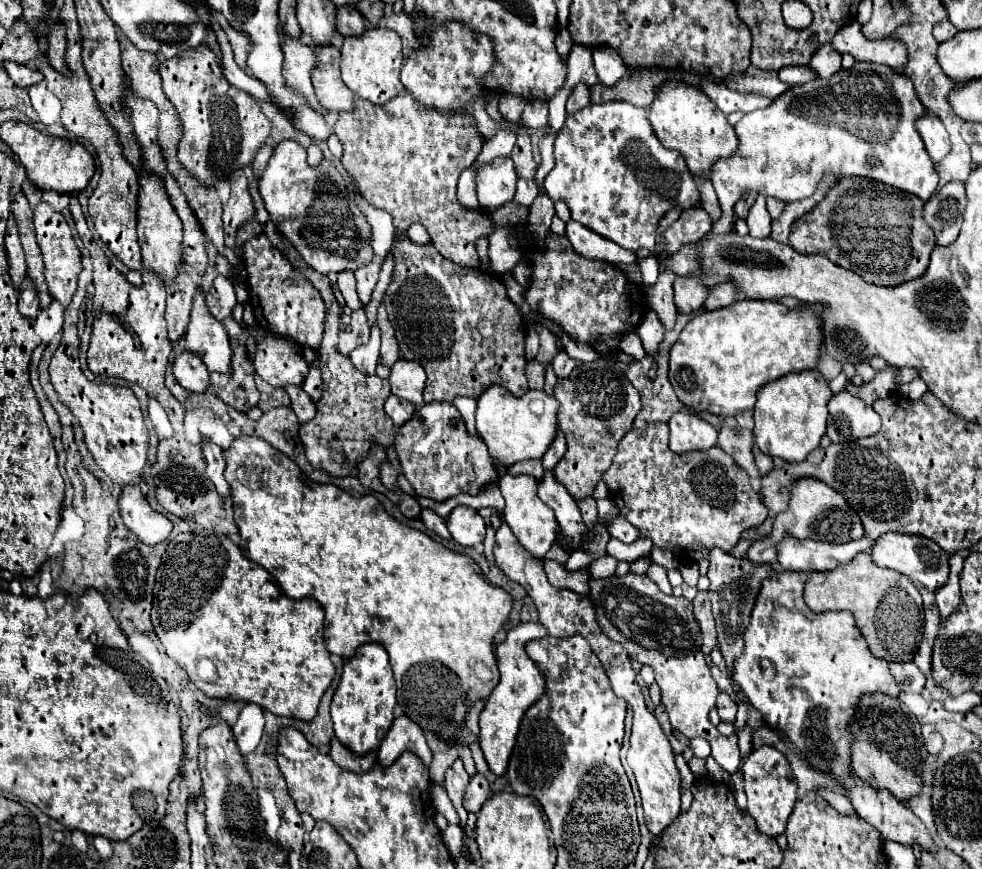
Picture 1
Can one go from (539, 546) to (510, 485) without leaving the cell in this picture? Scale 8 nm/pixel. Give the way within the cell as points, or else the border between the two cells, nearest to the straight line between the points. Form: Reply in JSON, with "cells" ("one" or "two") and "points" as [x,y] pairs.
{"cells":"one","points":[[536,546],[532,515],[513,491]]}

